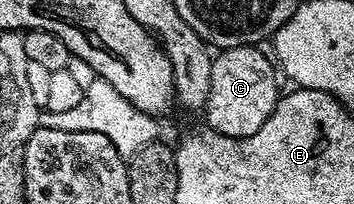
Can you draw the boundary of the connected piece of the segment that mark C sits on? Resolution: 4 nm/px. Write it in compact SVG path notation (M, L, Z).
M254 45L228 47L213 56L212 89L208 89L208 101L204 108L205 126L209 130L224 137L247 139L260 129L260 125L264 125L264 121L268 121L280 98L279 76L271 56L258 50L262 49Z

